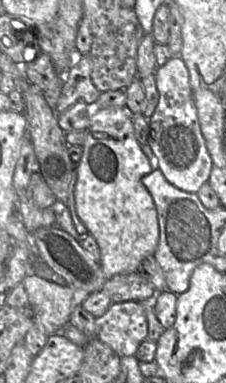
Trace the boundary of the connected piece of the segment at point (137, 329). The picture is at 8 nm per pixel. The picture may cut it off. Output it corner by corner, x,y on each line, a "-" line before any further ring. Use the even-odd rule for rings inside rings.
138,301
112,302
105,314
95,318
95,336
120,357
134,356
139,345
147,338
147,321
143,305

